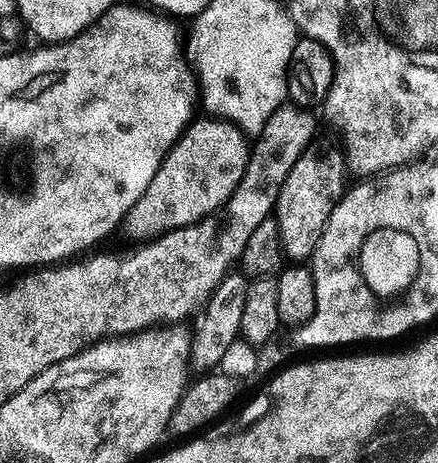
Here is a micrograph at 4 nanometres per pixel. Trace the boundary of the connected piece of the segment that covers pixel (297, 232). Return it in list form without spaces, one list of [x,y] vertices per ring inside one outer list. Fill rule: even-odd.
[[[311,147],[303,151],[300,159],[296,159],[296,167],[288,171],[288,179],[284,179],[280,187],[272,216],[278,222],[282,252],[291,262],[302,263],[314,256],[314,248],[328,223],[330,212],[347,188],[346,162],[343,154],[335,149]]]

